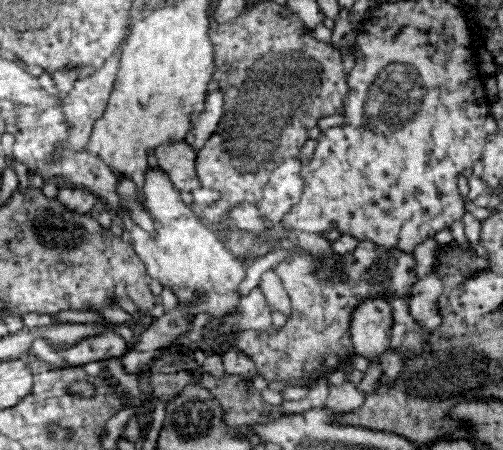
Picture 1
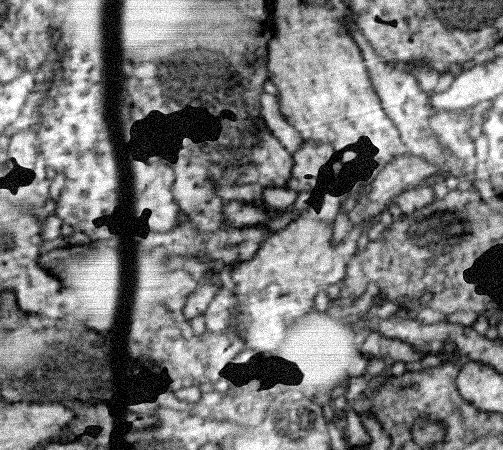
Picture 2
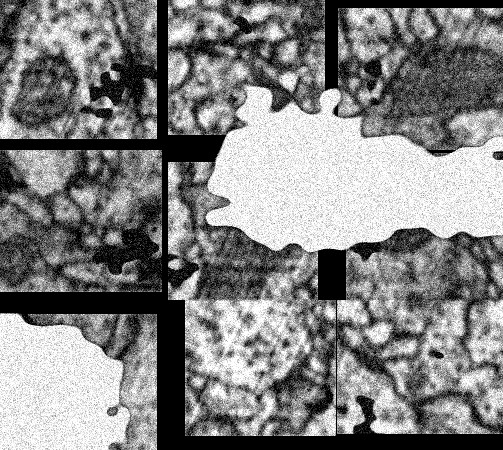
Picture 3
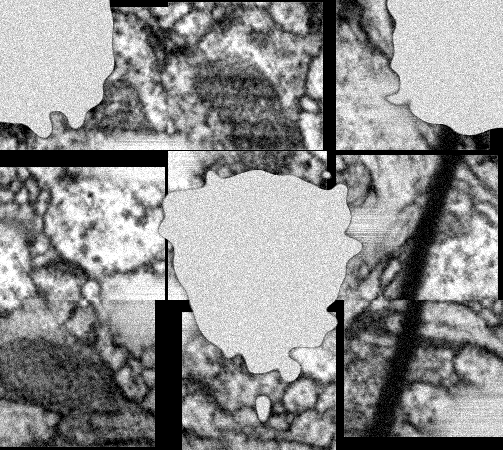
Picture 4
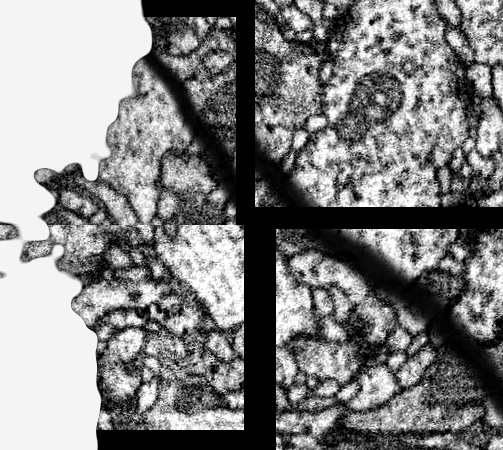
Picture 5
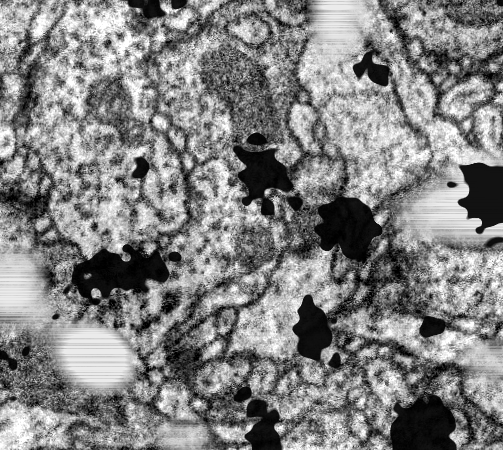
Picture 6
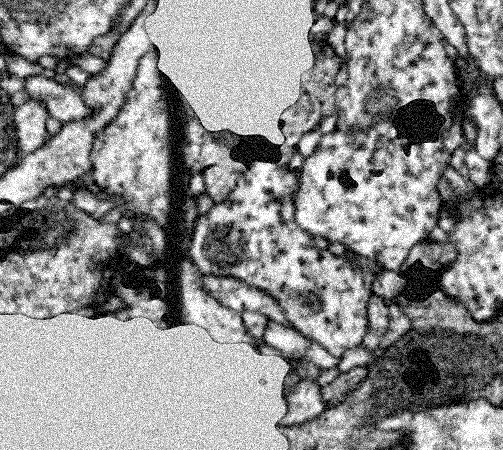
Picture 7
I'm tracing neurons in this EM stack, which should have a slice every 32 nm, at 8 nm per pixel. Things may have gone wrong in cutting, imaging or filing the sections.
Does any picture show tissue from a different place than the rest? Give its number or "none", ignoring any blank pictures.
none

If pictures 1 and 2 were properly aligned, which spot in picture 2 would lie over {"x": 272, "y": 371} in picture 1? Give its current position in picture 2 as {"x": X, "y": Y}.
{"x": 207, "y": 371}

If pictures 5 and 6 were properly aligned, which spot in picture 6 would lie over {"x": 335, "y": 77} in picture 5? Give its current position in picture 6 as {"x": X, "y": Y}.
{"x": 145, "y": 75}

